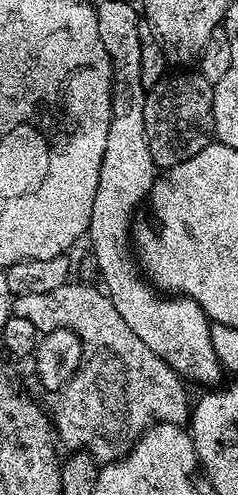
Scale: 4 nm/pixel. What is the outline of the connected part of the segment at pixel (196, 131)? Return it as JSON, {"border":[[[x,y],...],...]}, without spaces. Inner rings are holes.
{"border":[[[177,71],[174,75],[167,75],[155,87],[151,87],[145,94],[143,103],[143,127],[147,135],[147,147],[151,151],[151,159],[158,170],[164,171],[191,159],[191,155],[199,155],[203,147],[214,144],[213,131],[213,87],[211,82],[199,71]]]}

